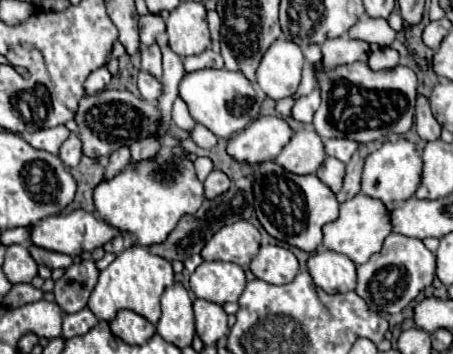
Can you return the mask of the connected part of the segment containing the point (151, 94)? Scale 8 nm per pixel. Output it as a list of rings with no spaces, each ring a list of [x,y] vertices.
[[[145,71],[139,73],[139,91],[141,91],[141,97],[145,101],[157,101],[163,95],[161,83],[153,75],[149,75]]]

